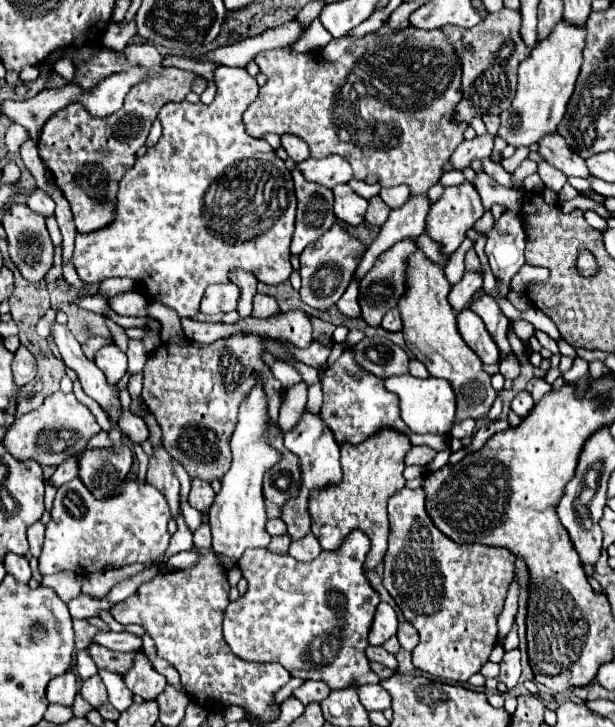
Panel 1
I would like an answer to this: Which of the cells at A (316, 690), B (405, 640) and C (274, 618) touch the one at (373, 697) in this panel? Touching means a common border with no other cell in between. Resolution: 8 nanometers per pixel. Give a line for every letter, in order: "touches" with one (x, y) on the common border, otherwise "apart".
A: apart
B: apart
C: touches (368, 683)

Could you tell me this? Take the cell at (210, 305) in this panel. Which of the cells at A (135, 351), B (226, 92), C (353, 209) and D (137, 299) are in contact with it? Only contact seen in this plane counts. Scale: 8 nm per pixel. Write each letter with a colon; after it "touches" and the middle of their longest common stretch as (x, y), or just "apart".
A: apart
B: touches (206, 288)
C: apart
D: apart

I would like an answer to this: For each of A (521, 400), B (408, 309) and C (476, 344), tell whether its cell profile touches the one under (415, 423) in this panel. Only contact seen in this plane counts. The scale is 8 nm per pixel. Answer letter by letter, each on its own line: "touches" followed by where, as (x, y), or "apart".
A: apart
B: touches (452, 391)
C: apart

